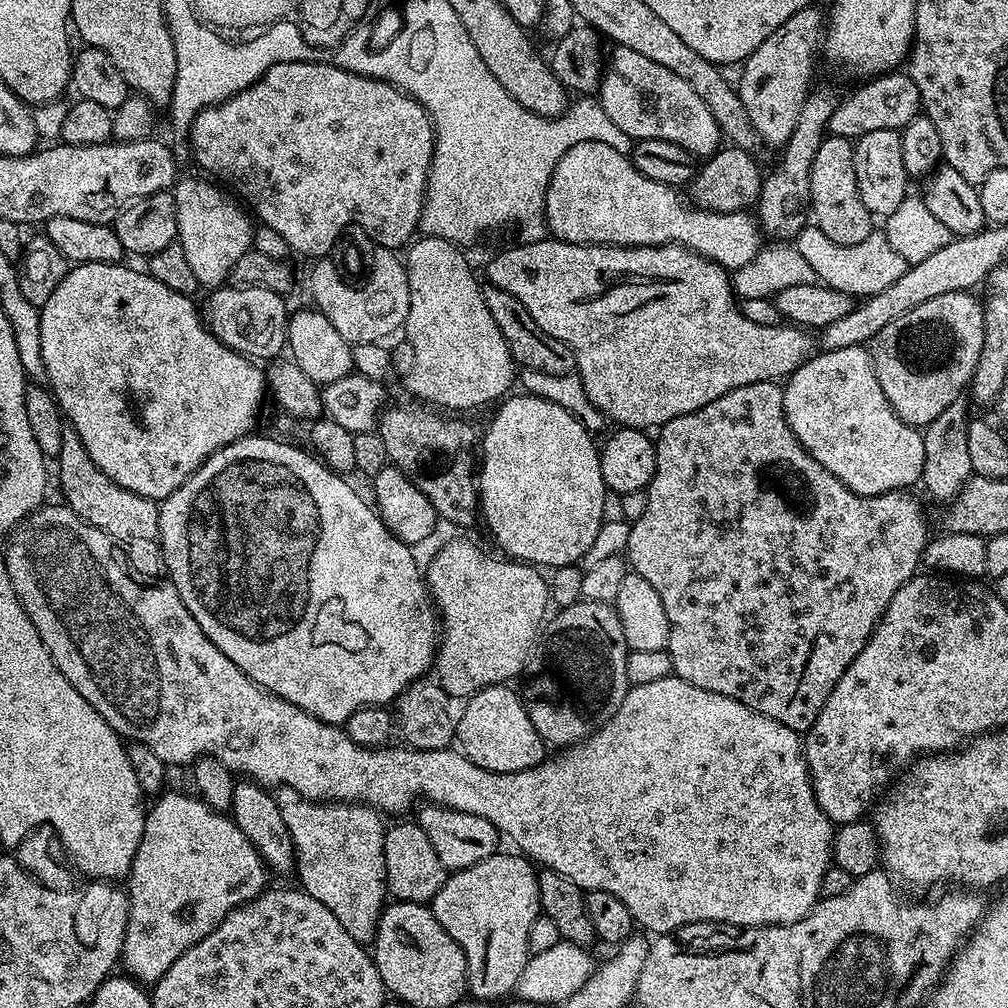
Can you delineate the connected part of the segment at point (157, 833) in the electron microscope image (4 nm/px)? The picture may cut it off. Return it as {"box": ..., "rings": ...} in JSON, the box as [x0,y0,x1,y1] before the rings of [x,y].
{"box":[122,790,270,986],"rings":[[[171,790],[165,791],[153,804],[156,805],[147,809],[142,842],[126,877],[128,925],[122,953],[123,971],[144,986],[155,985],[162,974],[166,974],[166,970],[170,970],[170,966],[186,954],[186,950],[213,932],[224,921],[226,914],[247,900],[255,900],[265,891],[270,879],[264,859],[258,850],[254,850],[250,838],[238,830],[231,815],[215,812],[195,795],[187,796],[184,792]]]}

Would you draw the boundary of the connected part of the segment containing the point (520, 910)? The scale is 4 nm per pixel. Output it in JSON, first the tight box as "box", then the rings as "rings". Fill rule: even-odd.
{"box":[430,850,541,1002],"rings":[[[500,850],[495,856],[474,866],[453,871],[444,881],[442,890],[438,890],[436,897],[430,901],[434,918],[438,918],[442,930],[446,930],[446,934],[450,934],[450,938],[462,946],[468,967],[468,992],[475,999],[485,1002],[496,1000],[515,989],[522,970],[528,964],[530,926],[534,918],[541,915],[537,869],[527,856],[515,855]]]}

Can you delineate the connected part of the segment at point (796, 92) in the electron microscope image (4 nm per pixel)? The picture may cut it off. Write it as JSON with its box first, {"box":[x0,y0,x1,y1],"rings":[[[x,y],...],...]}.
{"box":[738,8,826,145],"rings":[[[803,8],[786,18],[786,22],[743,61],[744,73],[740,76],[740,84],[738,80],[738,91],[746,114],[765,145],[787,144],[790,134],[794,134],[794,126],[798,126],[798,114],[802,114],[802,106],[813,87],[812,71],[826,35],[826,16],[818,8]]]}

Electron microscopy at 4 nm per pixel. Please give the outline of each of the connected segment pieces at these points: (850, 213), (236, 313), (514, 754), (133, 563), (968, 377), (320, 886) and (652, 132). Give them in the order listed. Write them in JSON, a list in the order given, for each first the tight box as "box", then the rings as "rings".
[{"box":[810,135,874,246],"rings":[[[825,135],[824,141],[818,146],[818,154],[814,154],[814,166],[810,166],[810,216],[814,219],[815,227],[830,238],[830,242],[838,242],[842,246],[854,246],[862,242],[874,230],[874,217],[871,212],[862,206],[862,194],[858,190],[858,178],[854,170],[854,154],[856,153],[853,141],[847,136]]]},{"box":[202,286,290,362],"rings":[[[221,286],[211,289],[207,295],[202,315],[208,329],[230,346],[230,350],[241,352],[256,362],[271,362],[285,351],[290,308],[284,305],[285,297],[281,293],[265,288]]]},{"box":[455,683,546,774],"rings":[[[507,683],[492,684],[467,697],[464,709],[455,721],[455,743],[470,762],[482,770],[494,770],[510,774],[518,770],[530,770],[530,766],[541,764],[546,759],[546,742],[534,730],[530,714],[526,714],[519,691]]]},{"box":[54,426,165,578],"rings":[[[71,426],[62,430],[62,450],[58,450],[54,458],[54,476],[60,479],[60,492],[66,507],[74,510],[78,518],[90,522],[90,526],[110,534],[137,577],[156,578],[159,572],[161,575],[165,571],[164,551],[160,548],[160,504],[106,478],[106,474],[94,466],[94,458],[86,454],[82,438],[78,438]]]},{"box":[871,291,984,429],"rings":[[[971,291],[938,294],[938,298],[930,298],[930,302],[922,302],[922,306],[914,306],[902,318],[894,318],[890,326],[886,326],[871,341],[872,365],[878,374],[878,386],[882,386],[882,394],[886,394],[886,402],[902,418],[902,422],[923,429],[950,402],[961,395],[960,392],[972,383],[972,375],[978,366],[978,358],[984,345],[984,305],[979,299],[972,297]]]},{"box":[275,788,389,946],"rings":[[[292,788],[275,793],[280,803],[282,819],[296,851],[295,875],[300,875],[299,887],[310,898],[318,898],[354,942],[368,946],[375,941],[380,914],[389,895],[386,882],[386,854],[381,813],[367,804],[355,802],[321,802],[308,800]]]},{"box":[598,46,722,158],"rings":[[[619,46],[611,50],[604,77],[600,79],[598,99],[606,114],[610,114],[610,118],[614,118],[616,125],[626,130],[634,142],[674,142],[674,146],[682,146],[682,150],[697,158],[707,158],[720,151],[722,137],[718,122],[714,122],[710,106],[694,94],[690,82],[678,78],[674,70],[658,66],[658,62],[650,62],[650,58],[638,54],[638,50]]]}]

